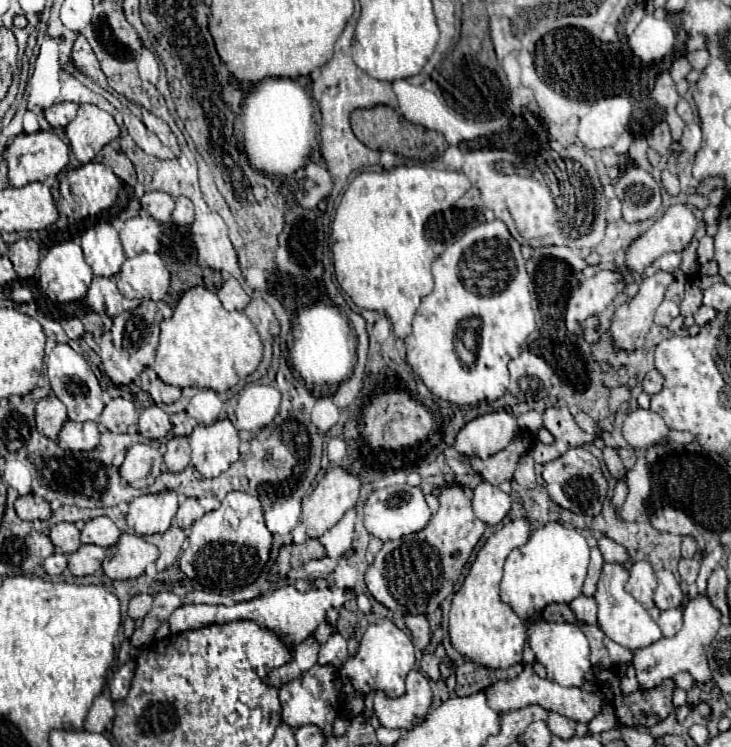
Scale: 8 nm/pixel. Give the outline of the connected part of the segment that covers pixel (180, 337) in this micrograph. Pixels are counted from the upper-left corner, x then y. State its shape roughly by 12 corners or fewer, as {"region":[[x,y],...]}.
{"region":[[206,287],[160,323],[168,385],[224,393],[254,373],[254,323]]}

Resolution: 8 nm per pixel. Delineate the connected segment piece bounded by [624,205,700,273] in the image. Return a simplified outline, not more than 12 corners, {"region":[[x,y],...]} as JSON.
{"region":[[672,205],[624,257],[638,271],[682,251],[700,221],[690,205]]}

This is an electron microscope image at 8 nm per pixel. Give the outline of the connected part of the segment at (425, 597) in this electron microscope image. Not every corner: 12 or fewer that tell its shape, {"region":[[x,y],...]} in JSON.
{"region":[[444,487],[418,533],[386,541],[368,591],[394,613],[432,615],[486,529]]}

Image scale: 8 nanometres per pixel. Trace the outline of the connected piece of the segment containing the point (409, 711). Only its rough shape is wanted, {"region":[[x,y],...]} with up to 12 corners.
{"region":[[412,669],[406,695],[376,693],[382,727],[410,731],[428,715],[432,689]]}

